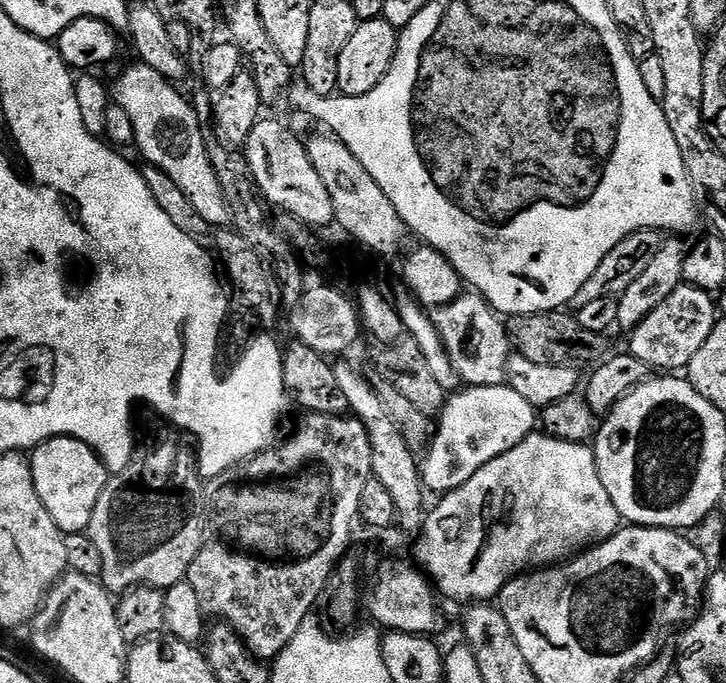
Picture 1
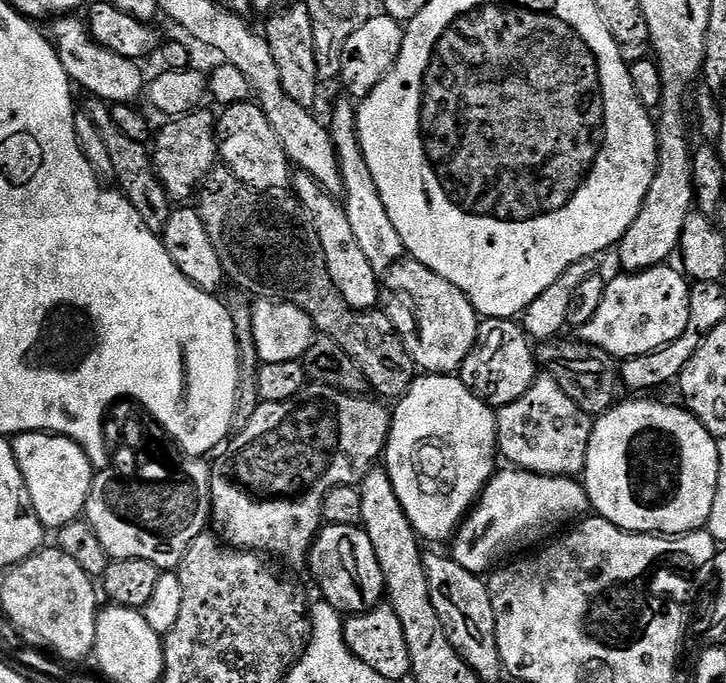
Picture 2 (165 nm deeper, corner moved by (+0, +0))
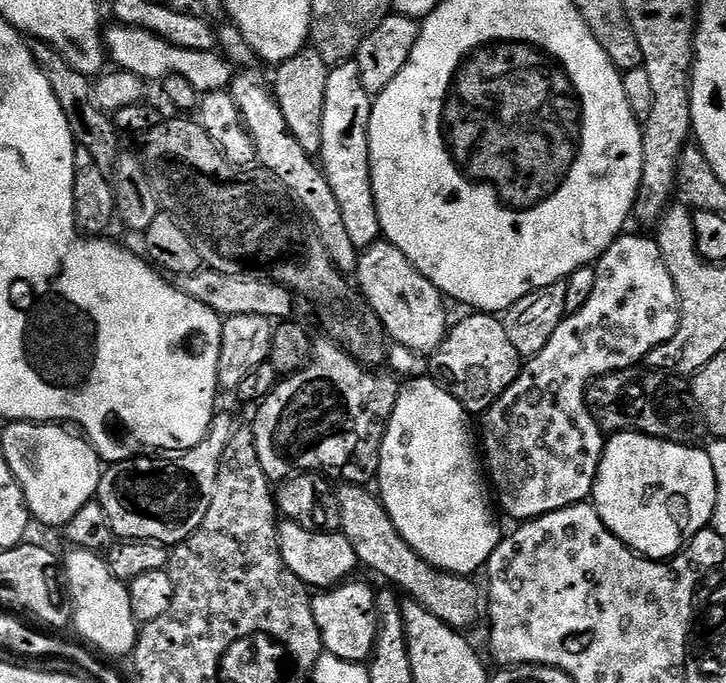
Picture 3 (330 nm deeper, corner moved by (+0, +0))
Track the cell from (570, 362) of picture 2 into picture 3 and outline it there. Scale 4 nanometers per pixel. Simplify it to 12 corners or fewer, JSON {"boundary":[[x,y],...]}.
{"boundary":[[647,366],[591,385],[608,434],[695,445],[710,432],[691,383]]}

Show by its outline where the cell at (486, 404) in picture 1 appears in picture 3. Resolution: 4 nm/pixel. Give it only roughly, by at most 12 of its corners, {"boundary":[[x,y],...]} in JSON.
{"boundary":[[401,387],[378,495],[471,577],[501,542],[469,409]]}

